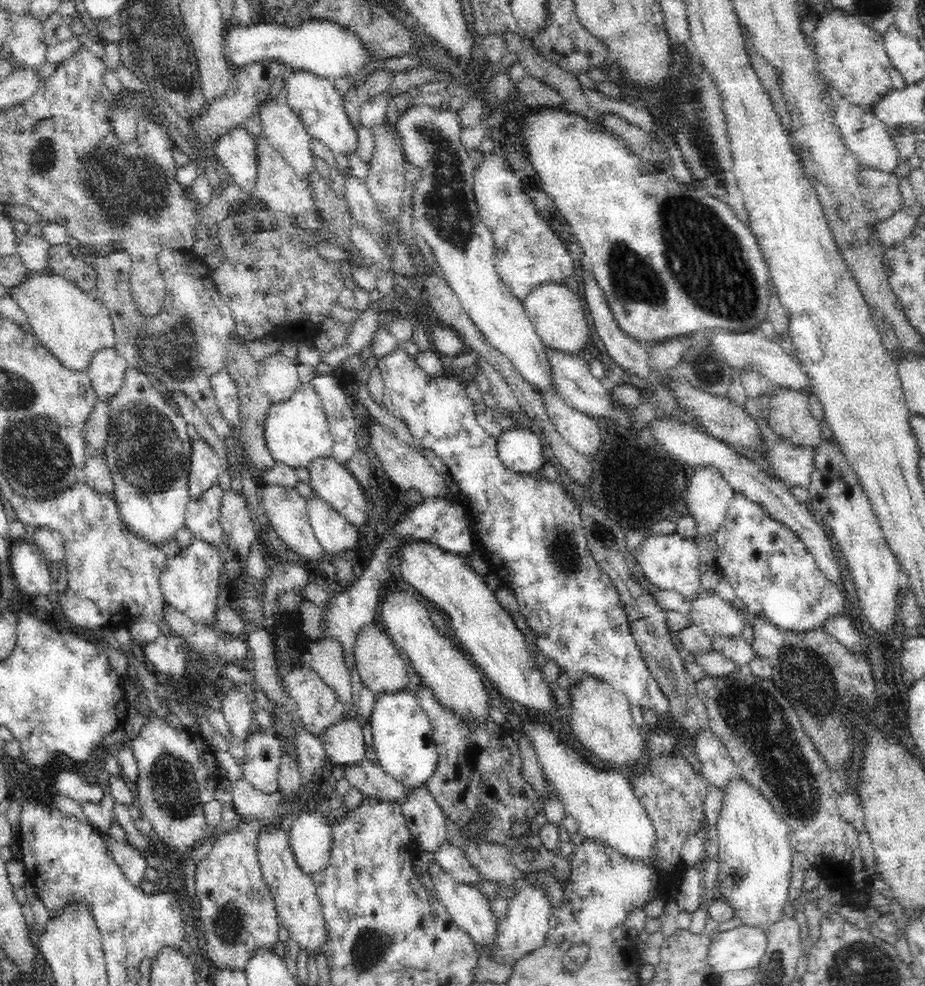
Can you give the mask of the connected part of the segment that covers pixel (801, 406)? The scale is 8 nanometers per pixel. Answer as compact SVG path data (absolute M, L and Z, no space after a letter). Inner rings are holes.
M801 392L774 397L767 423L778 439L798 449L815 449L822 440L819 421L809 410L809 396Z

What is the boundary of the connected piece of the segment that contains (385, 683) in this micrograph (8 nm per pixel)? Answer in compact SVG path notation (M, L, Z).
M364 625L361 628L361 635L356 642L356 666L362 682L375 694L375 698L384 693L408 690L409 672L404 665L401 653L388 638L387 633L378 629L376 625Z

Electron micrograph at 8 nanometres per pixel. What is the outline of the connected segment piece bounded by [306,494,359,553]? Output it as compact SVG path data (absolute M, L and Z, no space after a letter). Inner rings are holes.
M320 495L310 497L307 511L316 538L329 553L351 550L358 542L359 532L356 527L332 508Z

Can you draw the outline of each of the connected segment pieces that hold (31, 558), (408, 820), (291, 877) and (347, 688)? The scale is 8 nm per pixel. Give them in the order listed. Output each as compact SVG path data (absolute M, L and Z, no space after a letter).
M12 541L10 556L15 583L22 593L31 598L50 594L53 583L50 570L34 542Z
M426 787L413 789L408 797L408 804L402 806L405 826L408 828L409 834L422 850L426 852L438 852L446 842L449 841L449 828L446 816L434 801L434 797Z
M283 829L264 832L258 842L258 853L264 879L274 896L279 923L287 928L290 939L296 942L300 949L306 950L309 957L316 958L320 952L324 952L329 934L322 903L318 899L312 876L300 869L294 851L290 847L289 835Z
M323 638L313 643L307 644L307 664L313 666L319 671L321 677L326 684L329 684L338 695L338 698L344 703L345 708L352 707L352 711L356 710L352 697L352 682L350 681L351 669L348 666L347 658L345 658L345 646L339 638Z

